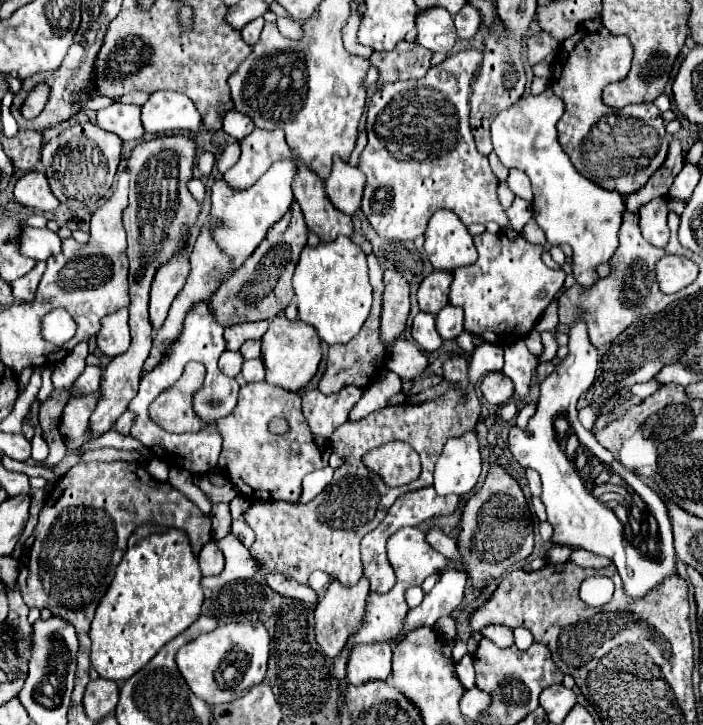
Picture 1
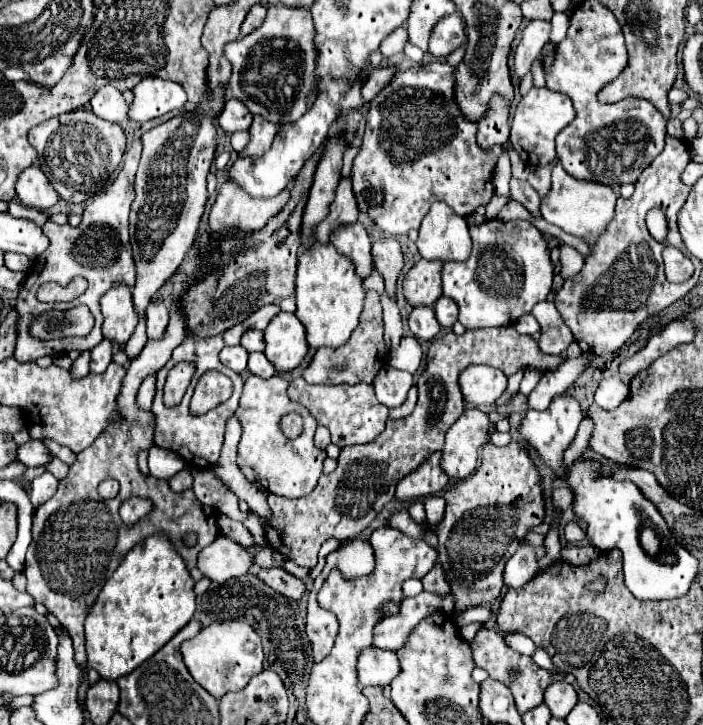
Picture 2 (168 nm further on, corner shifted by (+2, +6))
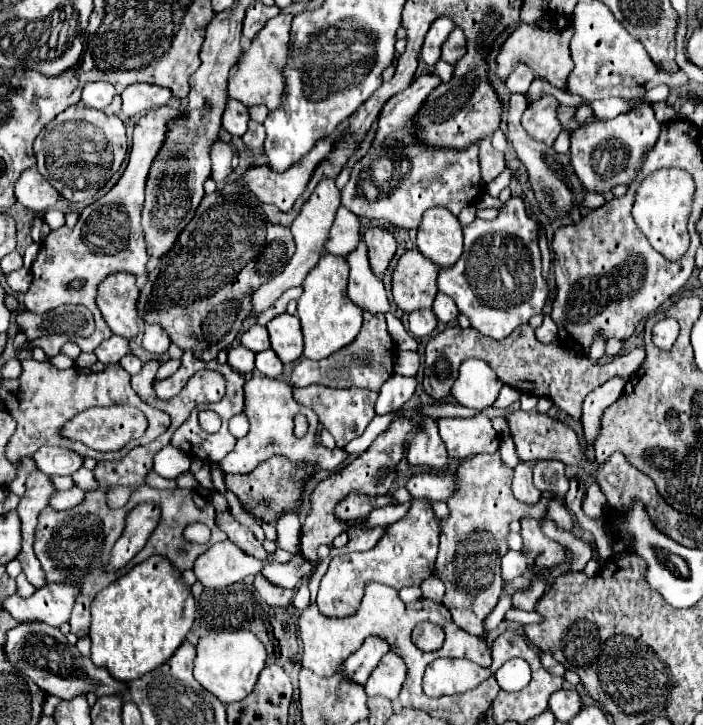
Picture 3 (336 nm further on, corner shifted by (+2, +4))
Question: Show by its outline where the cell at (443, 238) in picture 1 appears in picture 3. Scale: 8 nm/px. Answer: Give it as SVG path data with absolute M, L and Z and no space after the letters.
M446 208L426 210L416 234L416 248L440 268L454 266L462 256L462 226Z

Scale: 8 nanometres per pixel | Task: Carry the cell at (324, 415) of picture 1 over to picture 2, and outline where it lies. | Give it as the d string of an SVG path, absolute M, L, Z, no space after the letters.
M296 378L290 382L288 396L294 402L300 402L302 406L310 408L312 416L318 420L318 424L330 428L332 432L332 444L338 448L352 446L352 444L366 444L372 442L382 430L388 420L388 408L378 404L374 396L374 388L370 384L342 384L342 386L312 386L302 378Z

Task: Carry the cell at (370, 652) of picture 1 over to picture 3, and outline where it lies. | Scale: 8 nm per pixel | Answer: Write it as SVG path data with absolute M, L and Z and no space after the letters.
M388 652L382 662L374 668L366 682L366 694L368 696L386 696L390 700L398 698L398 692L402 688L402 682L406 678L406 666L398 654Z

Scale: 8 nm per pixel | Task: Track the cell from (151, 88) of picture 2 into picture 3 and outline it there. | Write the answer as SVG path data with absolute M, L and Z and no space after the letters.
M130 84L122 92L122 114L128 118L146 114L154 108L168 106L172 100L172 90L156 84Z

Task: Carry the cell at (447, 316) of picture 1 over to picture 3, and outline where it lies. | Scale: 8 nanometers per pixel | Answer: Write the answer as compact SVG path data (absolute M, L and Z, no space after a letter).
M438 294L436 300L434 300L434 306L432 306L436 318L444 324L450 324L458 318L458 308L454 304L454 300L450 296L444 296L444 294Z

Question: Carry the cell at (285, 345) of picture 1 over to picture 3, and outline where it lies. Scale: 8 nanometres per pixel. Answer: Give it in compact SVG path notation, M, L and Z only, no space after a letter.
M284 312L284 314L276 316L266 326L266 330L270 334L272 350L276 352L276 356L280 358L282 364L296 362L302 356L304 342L302 342L302 330L300 330L298 316L290 316Z

